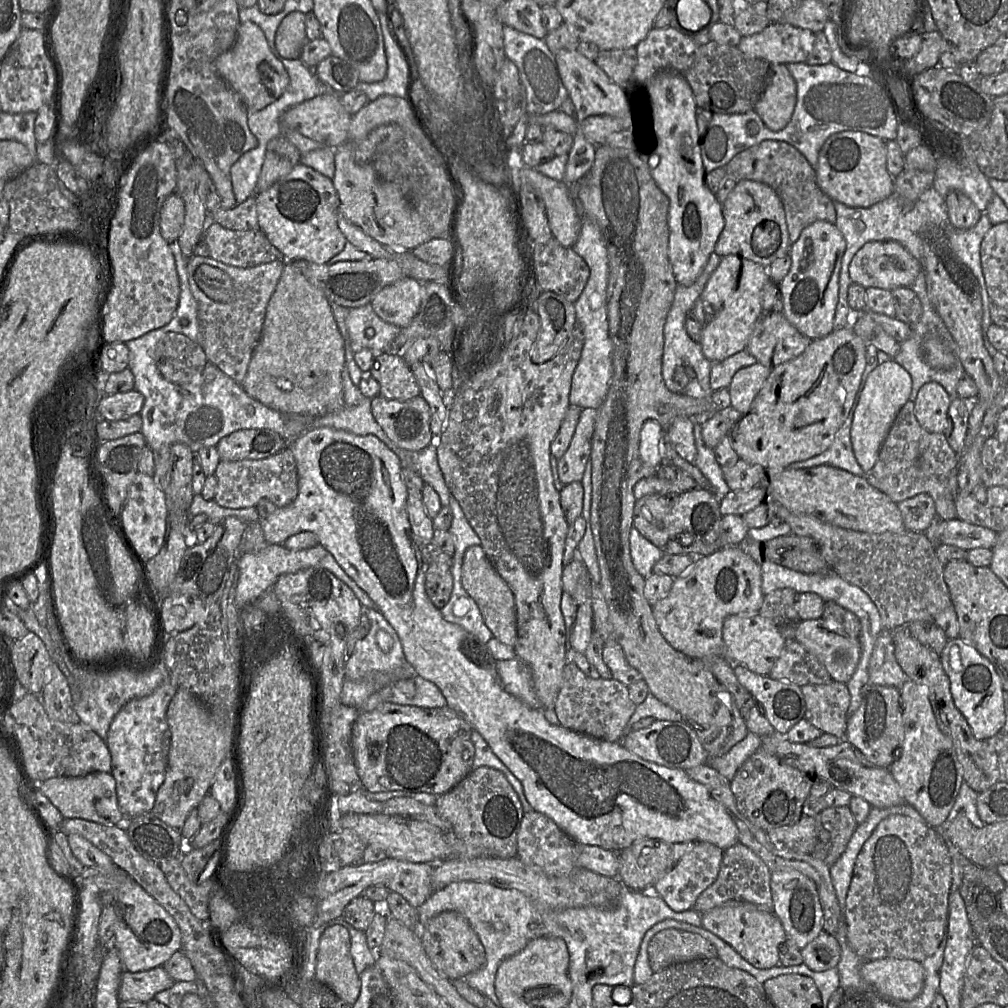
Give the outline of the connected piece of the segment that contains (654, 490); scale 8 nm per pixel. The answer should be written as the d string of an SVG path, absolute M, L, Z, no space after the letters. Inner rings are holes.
M663 469L658 475L639 480L634 486L635 498L647 495L672 496L698 488L697 482L683 471Z

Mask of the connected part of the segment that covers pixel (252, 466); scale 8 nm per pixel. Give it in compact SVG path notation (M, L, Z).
M285 448L273 456L259 460L221 460L215 475L217 488L213 500L226 508L256 507L263 499L270 500L281 508L292 503L298 495L297 467L290 448Z

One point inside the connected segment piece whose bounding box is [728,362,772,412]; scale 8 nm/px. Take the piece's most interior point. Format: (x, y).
(746, 383)

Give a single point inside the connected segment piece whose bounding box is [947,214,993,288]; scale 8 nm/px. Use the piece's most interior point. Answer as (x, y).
(966, 243)

